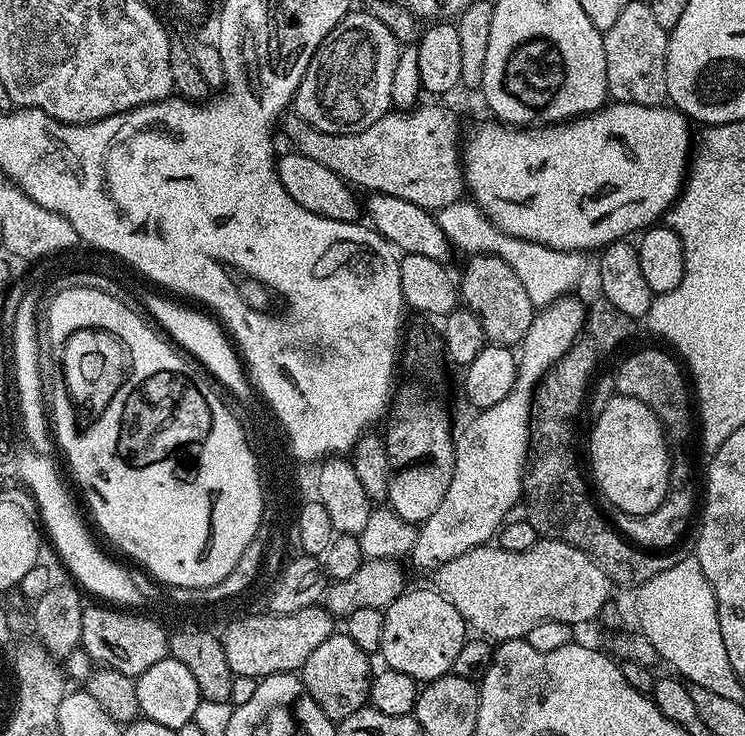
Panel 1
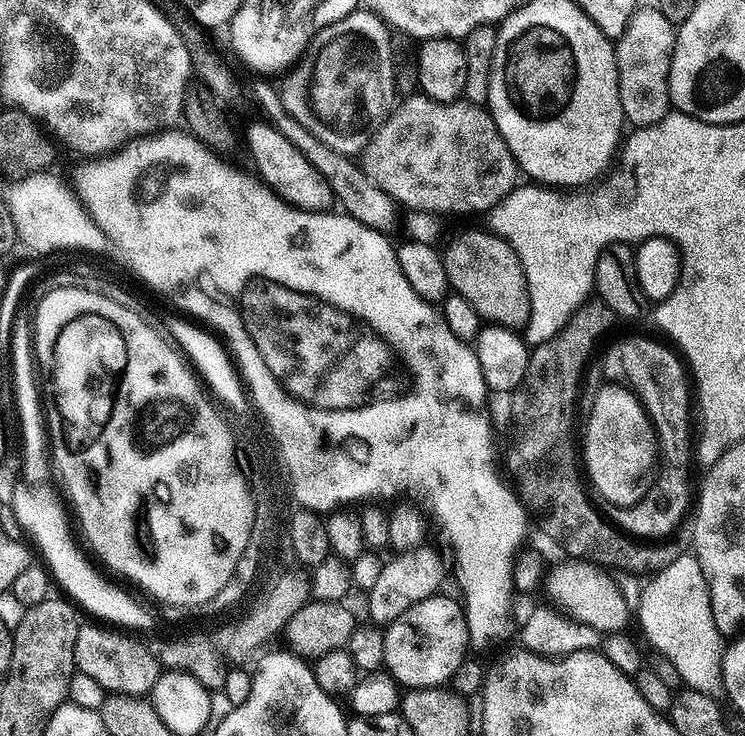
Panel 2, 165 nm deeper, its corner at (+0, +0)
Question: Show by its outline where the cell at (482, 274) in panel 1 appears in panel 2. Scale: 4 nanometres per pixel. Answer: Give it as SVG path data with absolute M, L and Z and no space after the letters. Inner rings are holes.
M472 228L469 232L458 233L448 245L443 245L448 287L455 295L466 298L487 321L513 330L523 329L530 312L530 294L522 262L507 240L492 230L485 231Z

